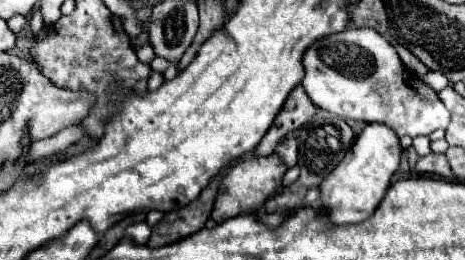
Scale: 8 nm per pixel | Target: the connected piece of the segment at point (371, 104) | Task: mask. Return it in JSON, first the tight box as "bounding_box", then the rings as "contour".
{"bounding_box":[303,29,449,137],"contour":[[[345,29],[341,33],[323,37],[315,45],[307,49],[303,55],[303,67],[305,67],[305,79],[303,87],[309,95],[309,99],[343,119],[353,121],[365,121],[365,123],[383,123],[391,127],[399,137],[419,137],[419,135],[431,135],[435,129],[445,129],[449,125],[449,113],[439,95],[421,79],[417,77],[399,57],[397,49],[375,29]]]}

